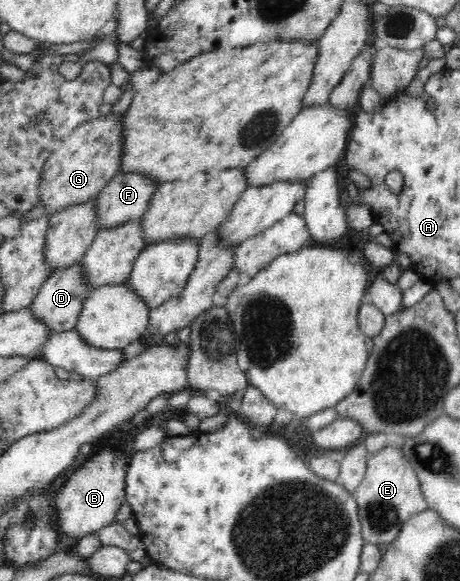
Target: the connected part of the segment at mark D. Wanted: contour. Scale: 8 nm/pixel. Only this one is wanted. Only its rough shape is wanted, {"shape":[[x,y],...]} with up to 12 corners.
{"shape":[[81,261],[58,268],[33,299],[51,332],[74,330],[92,291]]}

